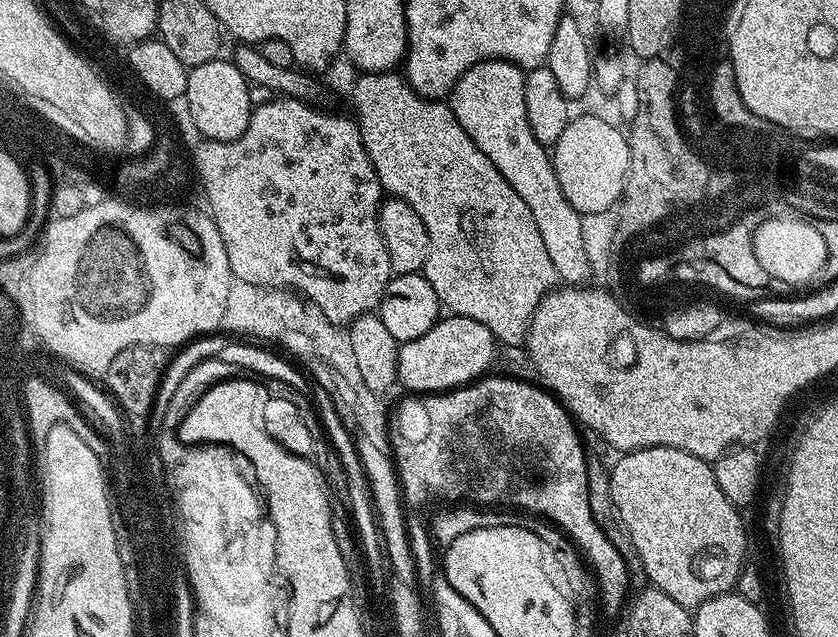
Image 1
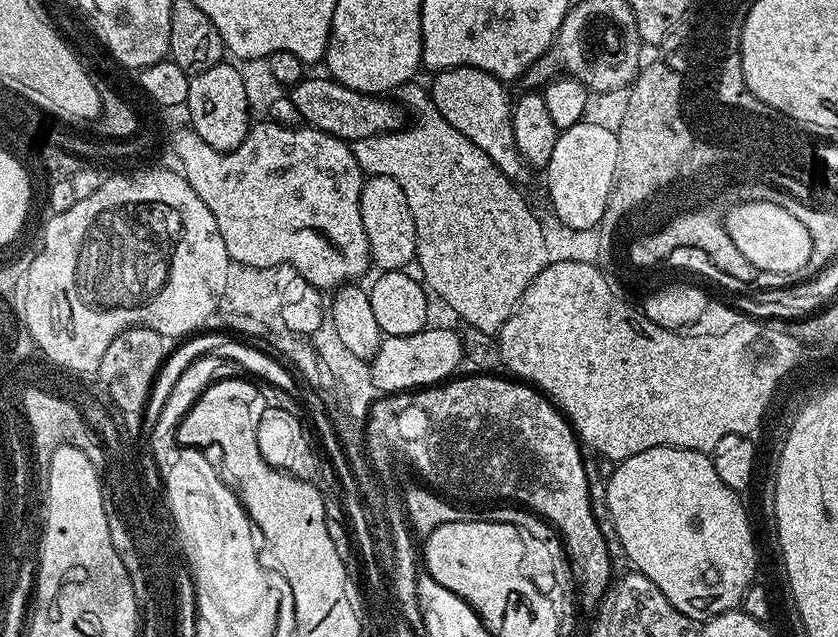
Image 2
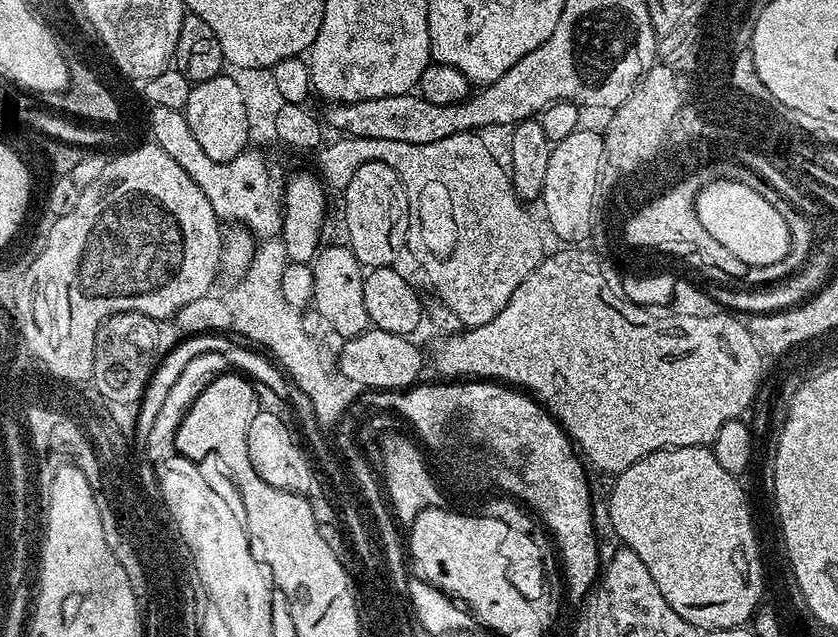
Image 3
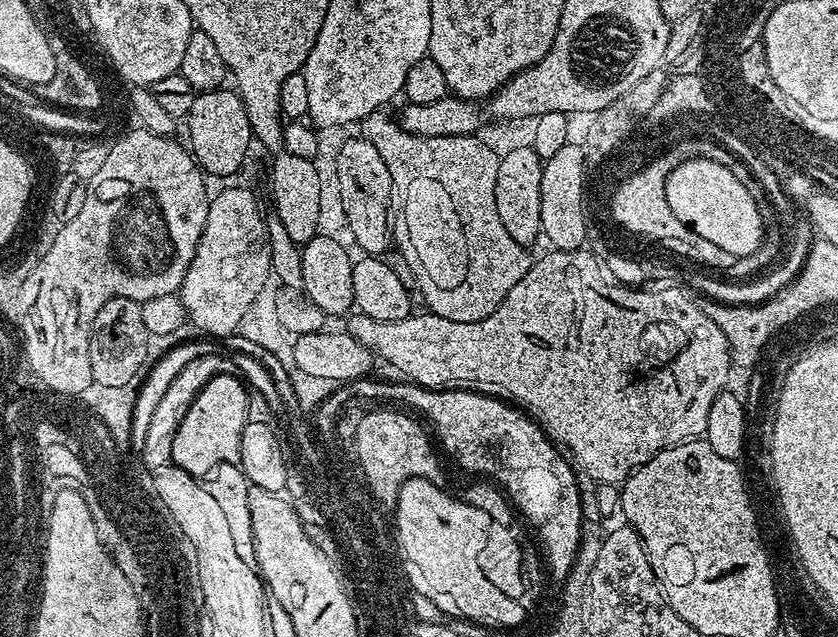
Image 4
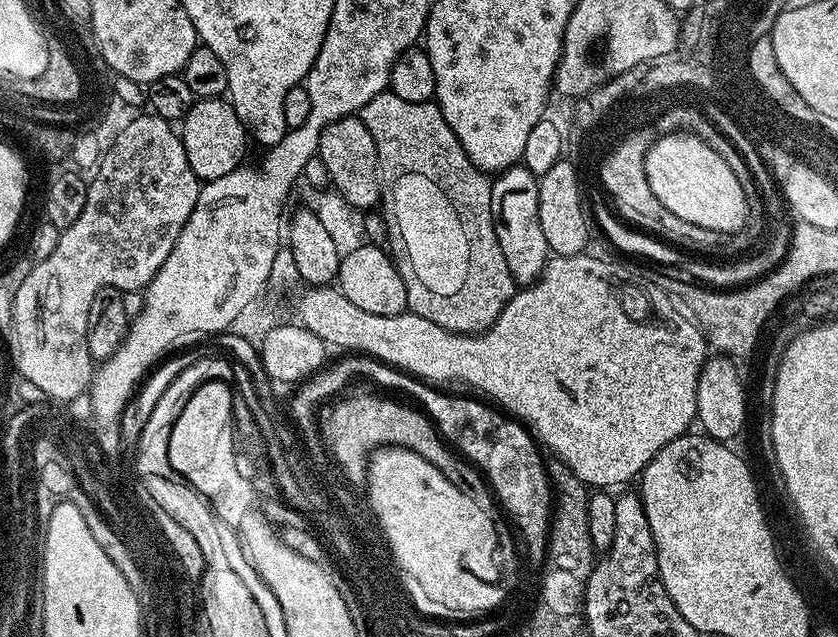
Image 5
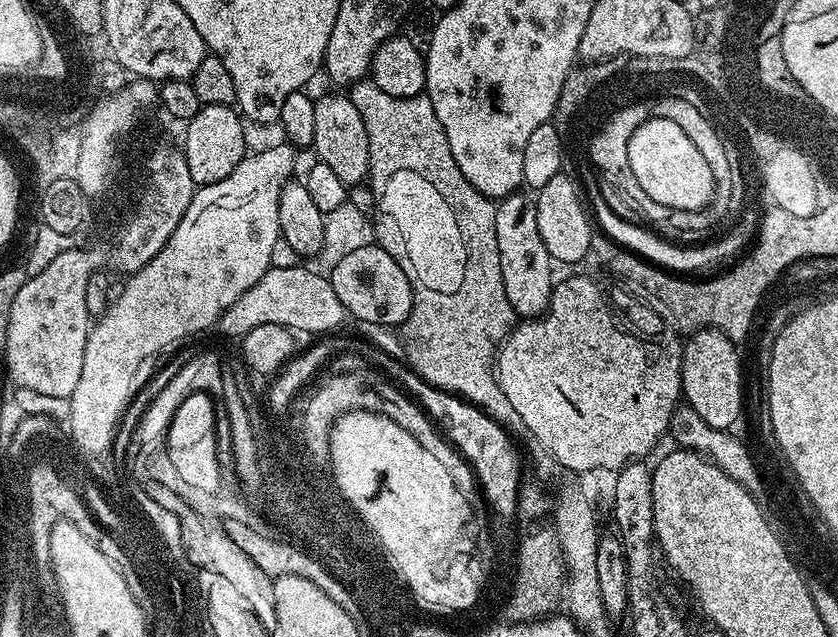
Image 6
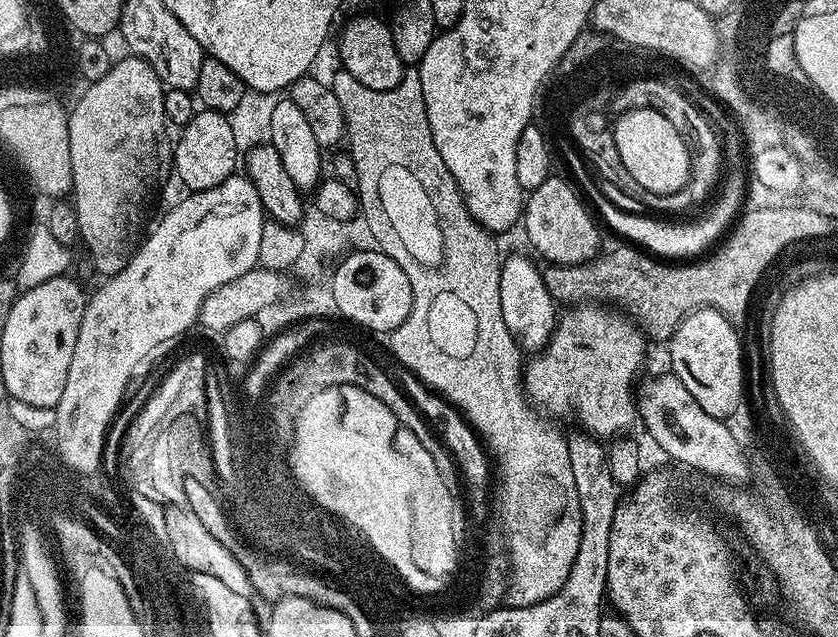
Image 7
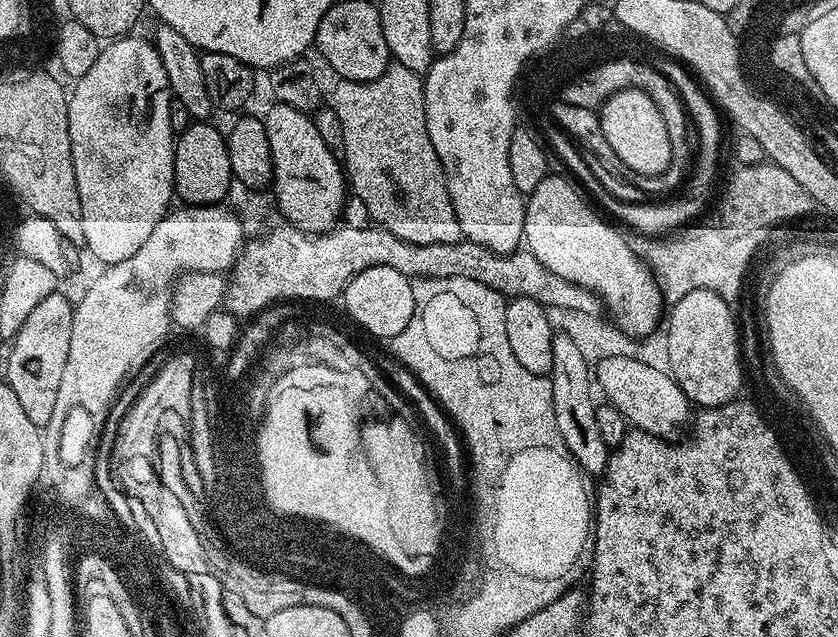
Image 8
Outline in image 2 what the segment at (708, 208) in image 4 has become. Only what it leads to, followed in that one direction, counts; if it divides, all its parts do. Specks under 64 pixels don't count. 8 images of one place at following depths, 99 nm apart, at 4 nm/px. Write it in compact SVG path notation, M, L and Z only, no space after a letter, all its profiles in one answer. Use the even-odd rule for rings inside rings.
M746 201L732 206L723 216L723 225L734 245L754 264L758 272L774 271L781 274L804 270L811 254L810 234L790 210L774 202Z

